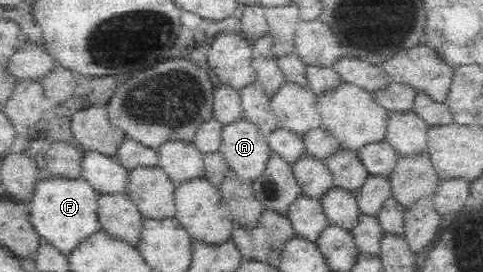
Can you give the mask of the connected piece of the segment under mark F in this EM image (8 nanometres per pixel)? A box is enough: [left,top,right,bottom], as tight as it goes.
[26,176,100,256]

